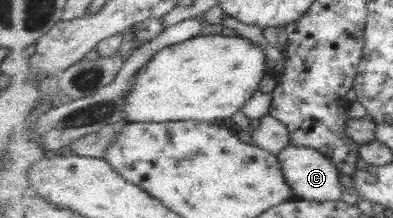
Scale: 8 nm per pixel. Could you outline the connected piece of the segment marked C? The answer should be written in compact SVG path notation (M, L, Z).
M288 146L279 154L279 162L282 163L284 175L288 184L296 192L300 200L314 200L319 202L336 201L345 193L340 183L340 169L331 160L330 156L324 155L322 151L311 147Z

